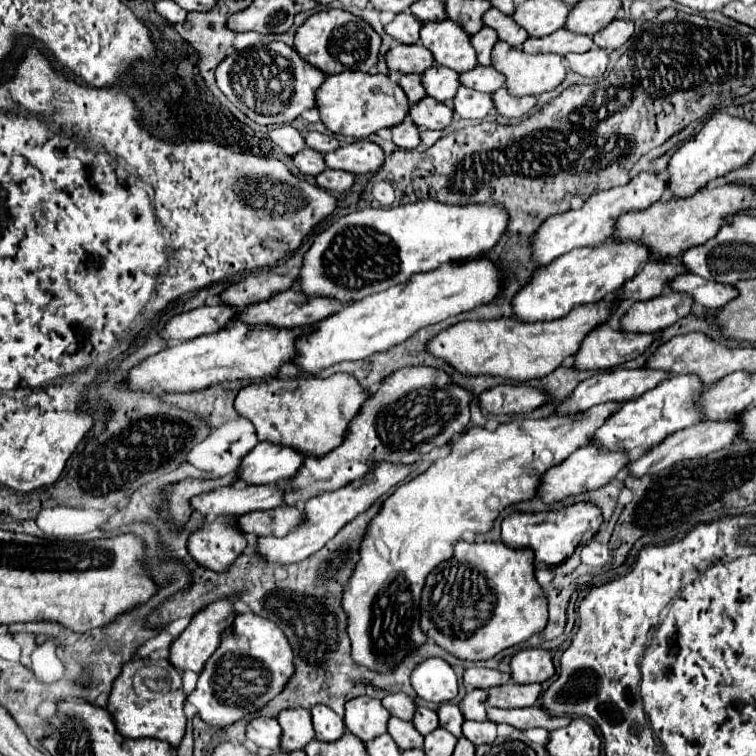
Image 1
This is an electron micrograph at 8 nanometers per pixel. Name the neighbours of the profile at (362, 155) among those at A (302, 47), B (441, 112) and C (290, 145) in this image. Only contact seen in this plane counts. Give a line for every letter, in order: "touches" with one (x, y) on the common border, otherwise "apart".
A: apart
B: apart
C: apart

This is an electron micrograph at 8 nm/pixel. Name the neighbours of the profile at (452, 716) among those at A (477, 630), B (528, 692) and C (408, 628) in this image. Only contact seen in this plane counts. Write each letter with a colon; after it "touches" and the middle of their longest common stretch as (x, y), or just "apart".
A: apart
B: apart
C: apart

